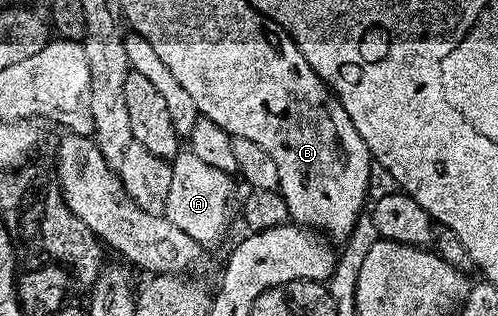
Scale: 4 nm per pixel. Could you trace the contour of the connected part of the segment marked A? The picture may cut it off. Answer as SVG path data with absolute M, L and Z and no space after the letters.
M187 148L181 149L171 163L170 192L166 192L164 214L198 243L218 241L228 226L228 213L232 210L233 179L226 172L218 172L218 168L210 168L210 164L198 160Z

